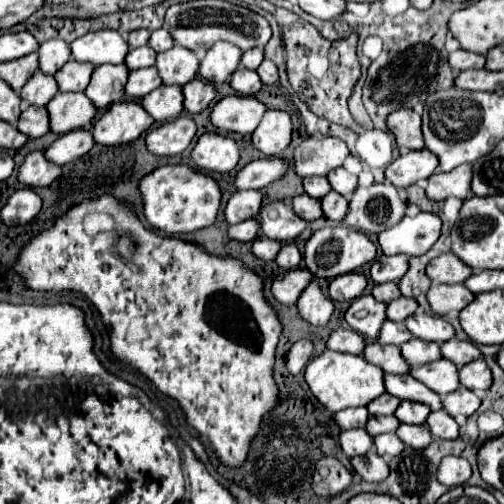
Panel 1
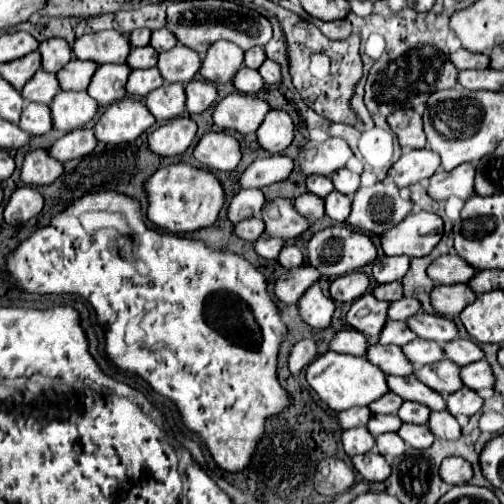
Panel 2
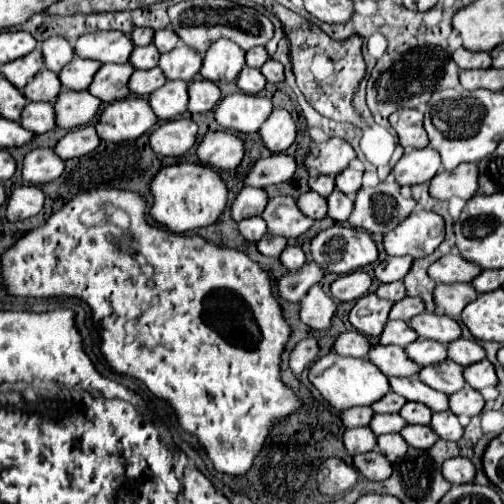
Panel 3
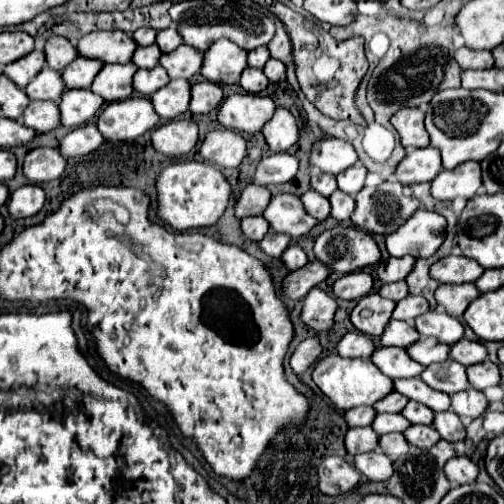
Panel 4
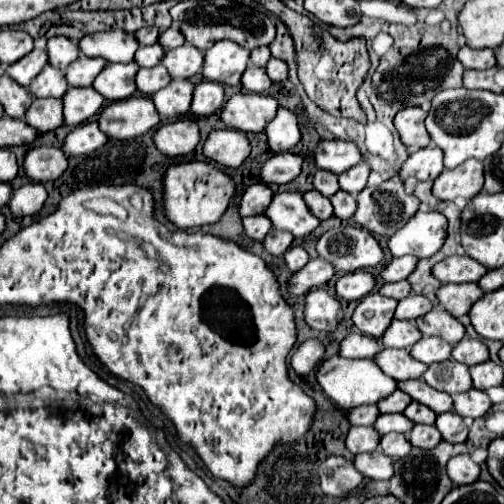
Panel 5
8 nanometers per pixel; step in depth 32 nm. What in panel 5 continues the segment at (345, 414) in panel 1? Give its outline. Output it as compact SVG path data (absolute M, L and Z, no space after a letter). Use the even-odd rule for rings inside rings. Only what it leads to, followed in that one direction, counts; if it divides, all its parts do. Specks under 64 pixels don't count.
M374 404L358 406L348 412L348 420L352 426L372 426L378 416L380 416L380 410Z

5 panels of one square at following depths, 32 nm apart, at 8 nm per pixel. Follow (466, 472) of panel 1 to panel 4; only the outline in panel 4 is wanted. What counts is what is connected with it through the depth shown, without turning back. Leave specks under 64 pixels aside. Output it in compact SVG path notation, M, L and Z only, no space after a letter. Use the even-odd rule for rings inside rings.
M454 456L452 460L446 462L444 472L454 486L460 486L460 484L470 484L476 480L478 466L470 460L470 456Z

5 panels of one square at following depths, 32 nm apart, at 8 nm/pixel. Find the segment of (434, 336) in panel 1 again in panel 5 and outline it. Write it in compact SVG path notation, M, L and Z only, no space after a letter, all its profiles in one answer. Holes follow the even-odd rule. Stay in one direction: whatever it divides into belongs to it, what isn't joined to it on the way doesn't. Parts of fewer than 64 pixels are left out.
M434 308L426 316L420 316L416 326L424 336L438 336L450 344L458 344L466 336L466 328L442 308Z

